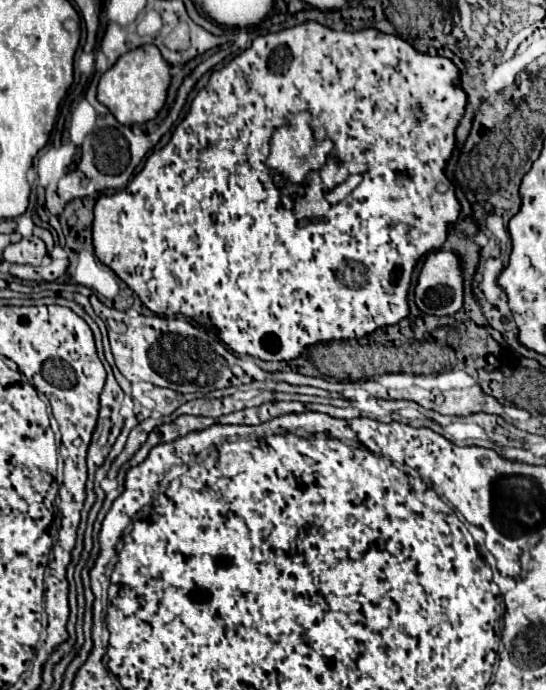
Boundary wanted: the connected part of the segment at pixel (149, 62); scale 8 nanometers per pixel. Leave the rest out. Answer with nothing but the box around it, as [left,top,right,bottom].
[98,44,168,124]

